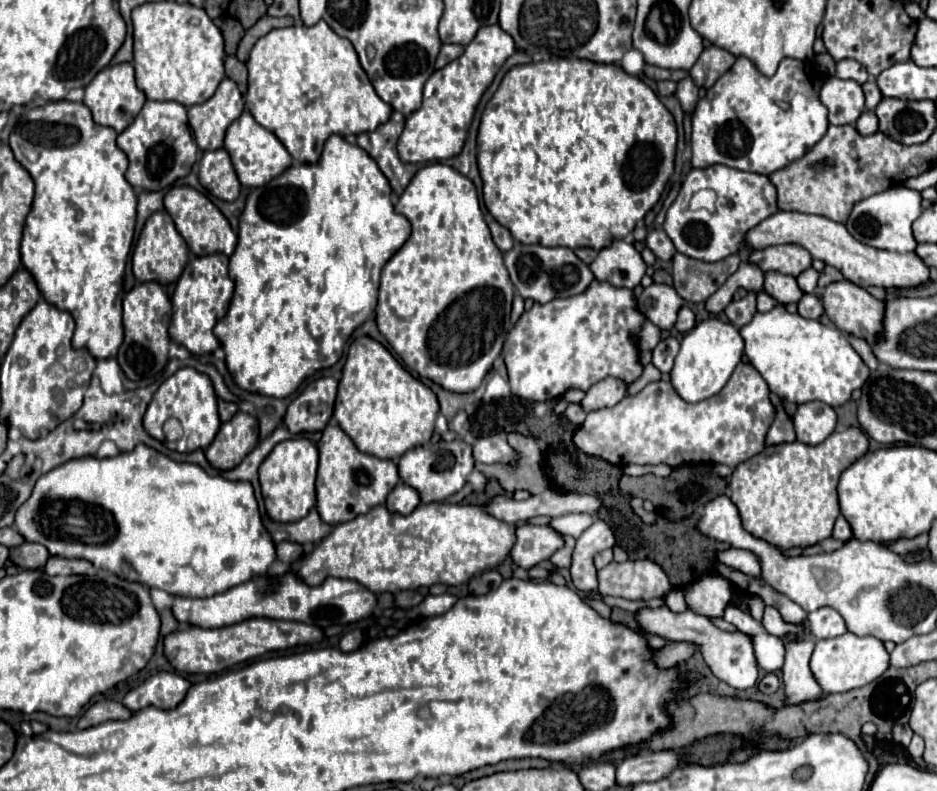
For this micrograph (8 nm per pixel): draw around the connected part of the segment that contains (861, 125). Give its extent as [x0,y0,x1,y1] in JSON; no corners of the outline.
[856,110,878,134]

